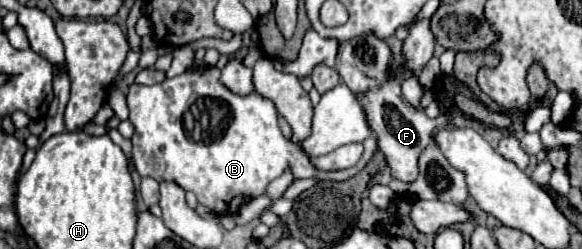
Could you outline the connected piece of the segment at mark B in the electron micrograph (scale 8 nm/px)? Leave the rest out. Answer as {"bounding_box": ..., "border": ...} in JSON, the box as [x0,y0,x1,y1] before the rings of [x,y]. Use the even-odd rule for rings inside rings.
{"bounding_box":[127,67,377,215],"border":[[[191,67],[185,73],[165,79],[161,85],[139,85],[133,83],[129,87],[129,99],[127,105],[131,109],[131,123],[135,127],[133,135],[133,157],[135,157],[135,169],[141,177],[153,177],[157,181],[173,181],[185,191],[193,191],[197,195],[197,201],[205,207],[209,207],[217,215],[235,215],[241,205],[247,201],[259,197],[265,193],[267,185],[277,179],[287,167],[293,169],[293,175],[303,177],[321,177],[331,181],[345,181],[353,175],[357,175],[373,157],[377,151],[377,137],[369,137],[365,141],[365,153],[361,161],[345,169],[341,173],[321,173],[313,169],[313,165],[307,161],[307,157],[301,153],[297,145],[293,145],[289,139],[283,137],[279,125],[277,125],[277,109],[273,101],[251,93],[247,97],[231,93],[221,83],[221,69],[217,67]],[[191,87],[193,87],[193,137],[191,137],[191,125],[189,125],[189,111],[191,111]]]}

